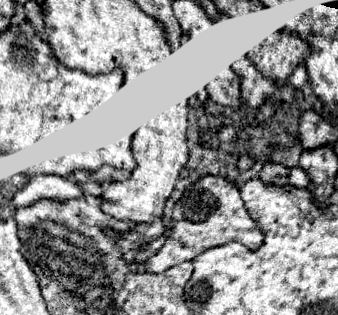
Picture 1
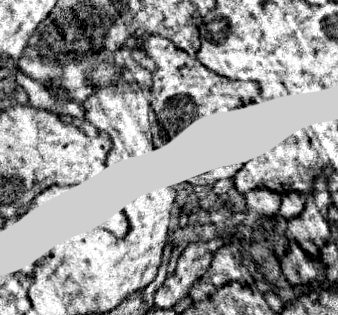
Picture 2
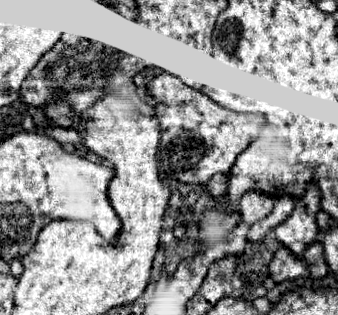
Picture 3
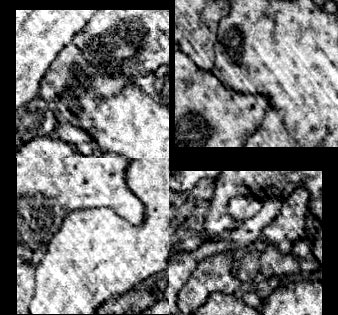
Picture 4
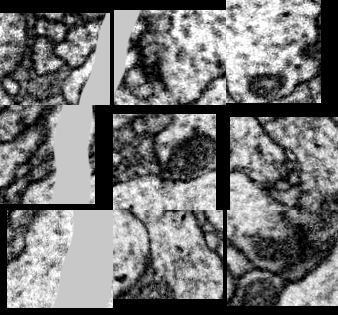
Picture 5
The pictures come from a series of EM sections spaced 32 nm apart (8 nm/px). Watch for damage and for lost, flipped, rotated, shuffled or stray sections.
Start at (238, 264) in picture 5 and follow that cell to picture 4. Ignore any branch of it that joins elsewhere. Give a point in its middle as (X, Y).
(64, 132)

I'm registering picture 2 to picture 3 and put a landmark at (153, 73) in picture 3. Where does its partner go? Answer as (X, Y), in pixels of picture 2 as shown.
(147, 36)

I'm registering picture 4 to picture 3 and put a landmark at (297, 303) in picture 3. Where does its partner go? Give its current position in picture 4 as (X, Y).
(287, 294)

